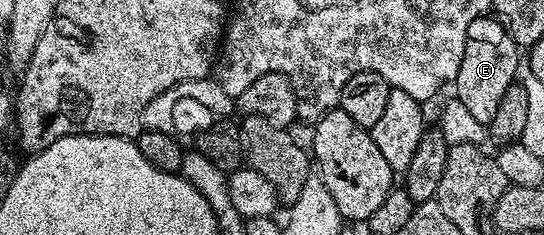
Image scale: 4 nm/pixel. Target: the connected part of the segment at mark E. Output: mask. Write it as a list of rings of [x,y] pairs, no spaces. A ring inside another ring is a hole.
[[[484,16],[469,24],[465,56],[461,56],[461,68],[453,83],[453,94],[461,100],[461,104],[465,104],[465,109],[477,121],[490,124],[493,120],[497,107],[501,104],[501,96],[505,96],[505,92],[516,81],[519,54],[520,47],[516,46],[511,33],[499,23],[498,18]]]

